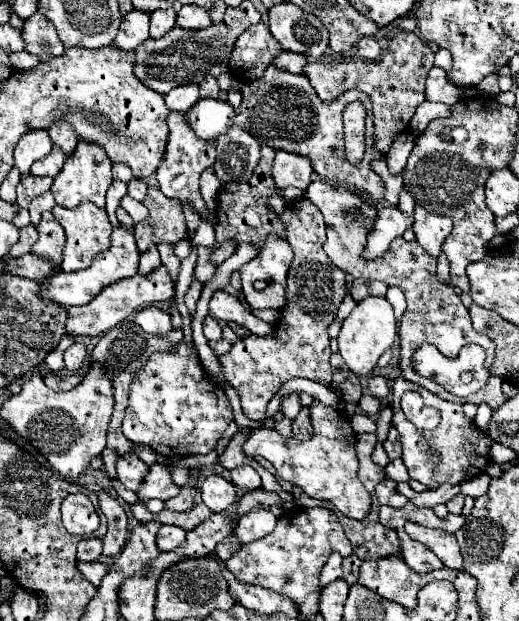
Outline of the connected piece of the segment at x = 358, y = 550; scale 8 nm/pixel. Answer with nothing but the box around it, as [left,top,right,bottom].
[337,497,401,561]

